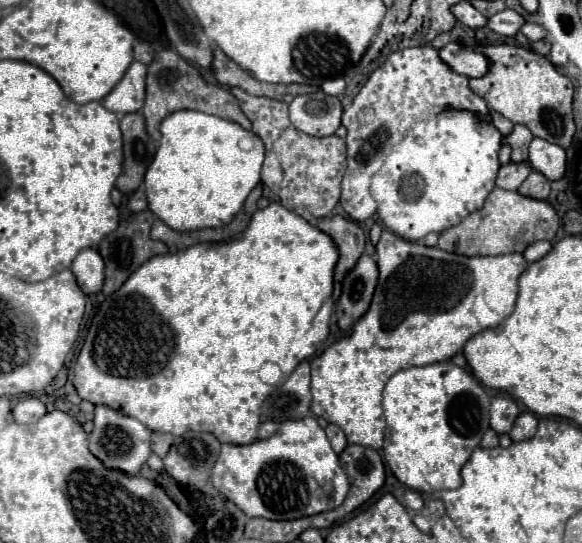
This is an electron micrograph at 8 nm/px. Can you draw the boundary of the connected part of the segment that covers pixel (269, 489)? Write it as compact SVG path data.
M315 417L283 421L273 437L259 439L249 445L225 443L221 447L219 459L215 461L211 481L213 481L213 487L221 495L225 495L229 501L233 501L247 517L265 517L273 521L301 519L301 517L309 517L309 515L335 509L343 503L349 491L349 479L339 465L339 457L331 449L327 435Z

